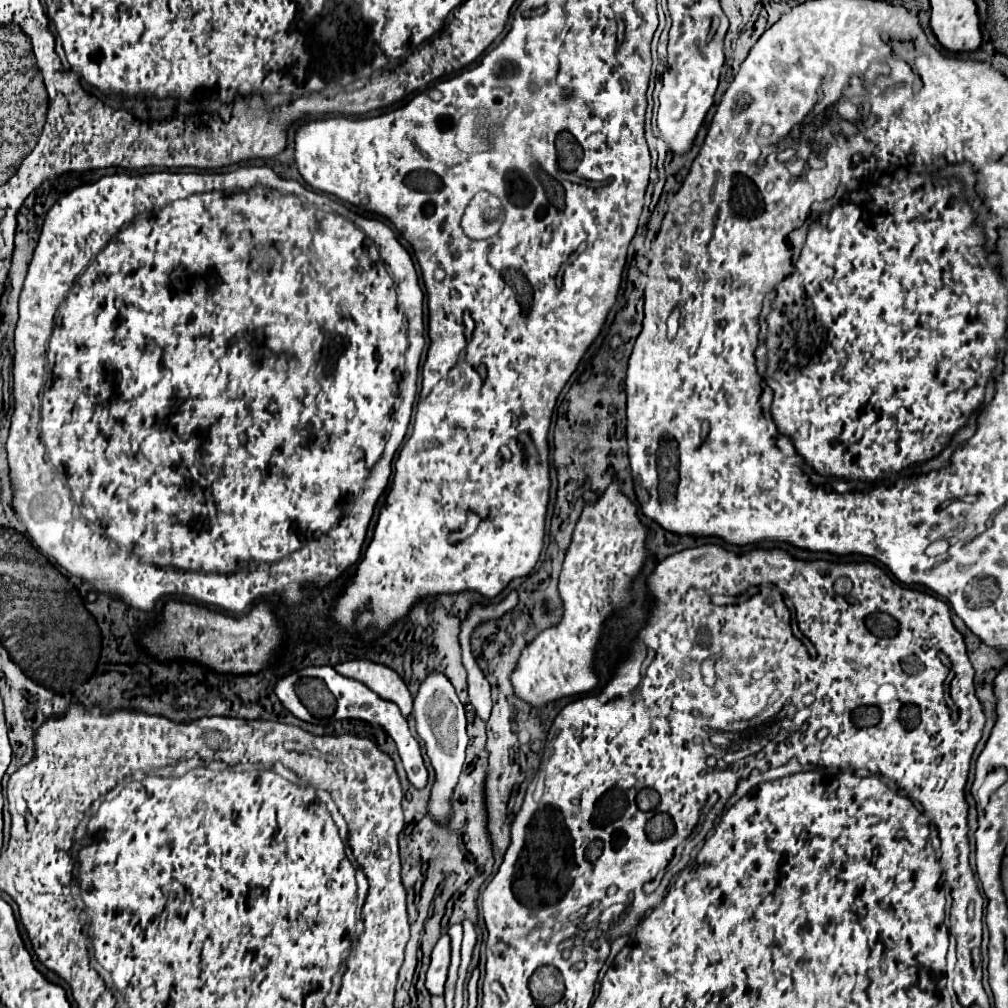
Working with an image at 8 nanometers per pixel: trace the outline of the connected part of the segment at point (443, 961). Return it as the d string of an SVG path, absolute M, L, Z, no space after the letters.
M445 933L431 955L431 965L427 971L427 981L425 987L429 989L431 995L443 995L443 985L445 985L445 977L449 971L449 949L451 949L451 941L449 935Z

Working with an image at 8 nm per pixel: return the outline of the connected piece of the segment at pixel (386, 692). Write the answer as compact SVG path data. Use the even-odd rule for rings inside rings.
M369 659L345 661L341 665L335 665L335 671L343 677L351 677L351 679L361 681L371 691L375 691L381 699L393 701L395 705L399 705L399 709L405 717L411 713L413 699L405 687L403 679L397 675L397 671L393 671L385 665L377 665Z

